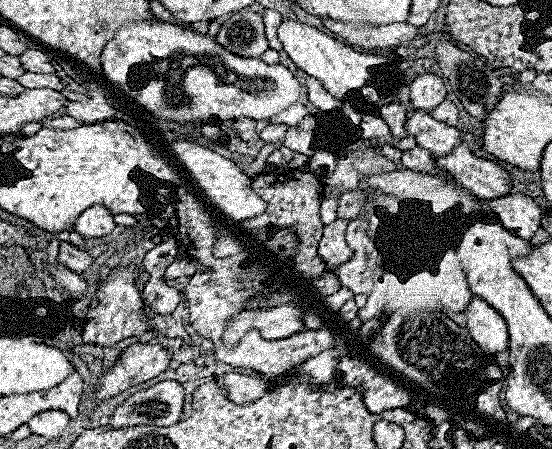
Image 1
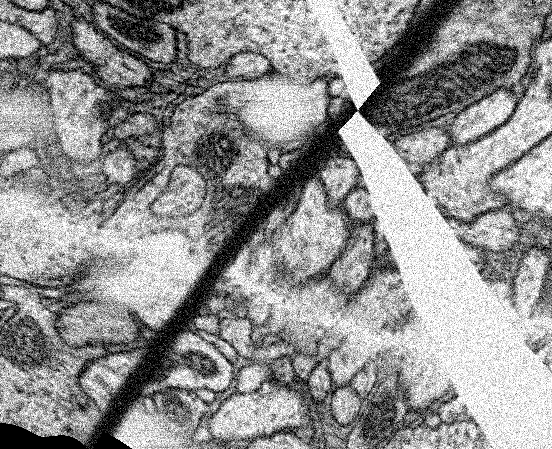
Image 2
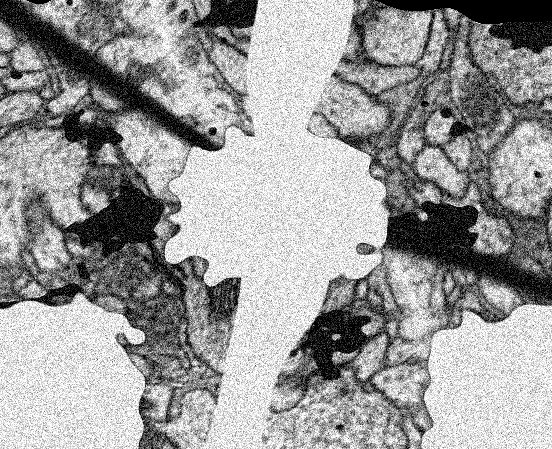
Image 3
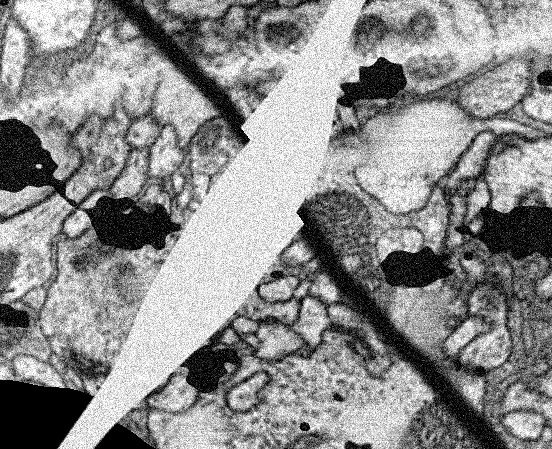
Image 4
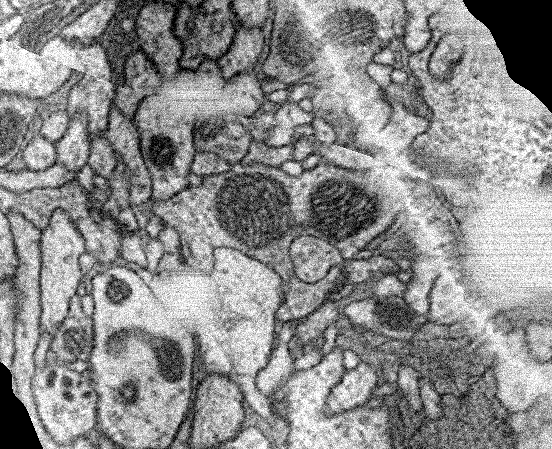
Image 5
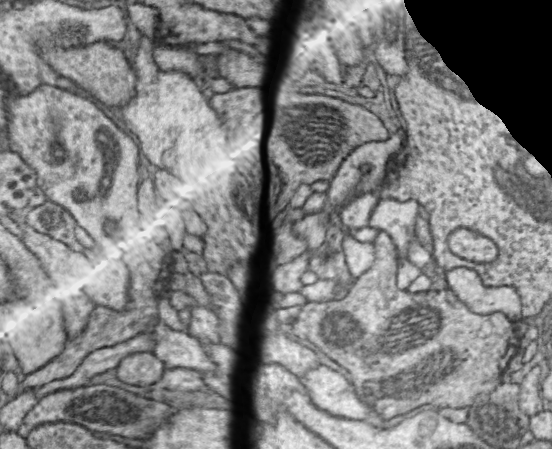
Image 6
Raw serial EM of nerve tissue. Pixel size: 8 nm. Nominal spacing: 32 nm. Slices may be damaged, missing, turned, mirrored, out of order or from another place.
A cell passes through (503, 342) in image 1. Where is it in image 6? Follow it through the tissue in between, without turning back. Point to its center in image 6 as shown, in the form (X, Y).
(329, 391)

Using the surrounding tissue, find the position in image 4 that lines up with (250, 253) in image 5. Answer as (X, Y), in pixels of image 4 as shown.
(372, 200)

